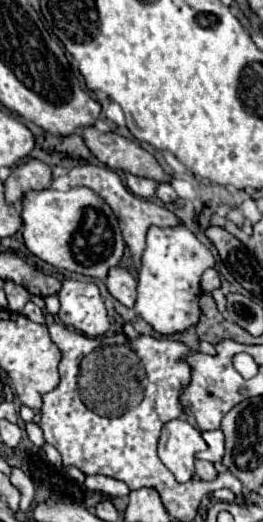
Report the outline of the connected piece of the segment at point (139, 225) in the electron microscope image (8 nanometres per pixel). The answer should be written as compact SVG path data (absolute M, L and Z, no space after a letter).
M82 165L82 167L74 167L70 173L70 187L88 187L92 189L96 195L100 195L106 205L114 211L114 215L118 217L118 223L120 223L120 229L122 229L122 237L124 237L124 243L128 245L130 253L132 253L132 261L134 261L134 267L136 271L140 269L140 259L142 259L142 253L146 249L146 231L150 225L156 225L156 227L178 227L182 225L182 221L168 209L164 207L158 207L156 203L148 201L148 199L140 199L136 195L132 195L120 181L120 177L108 169L108 167L98 167L98 165Z

